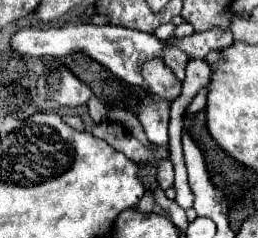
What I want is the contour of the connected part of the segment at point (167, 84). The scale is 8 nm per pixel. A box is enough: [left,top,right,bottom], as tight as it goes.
[141,59,181,101]

